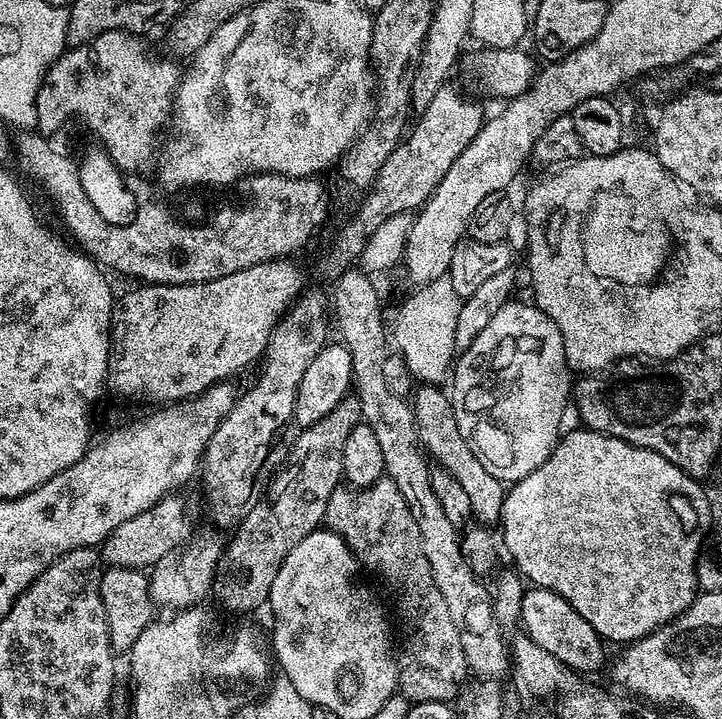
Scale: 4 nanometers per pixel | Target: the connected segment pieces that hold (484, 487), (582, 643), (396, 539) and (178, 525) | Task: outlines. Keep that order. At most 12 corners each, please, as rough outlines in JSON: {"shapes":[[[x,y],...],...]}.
{"shapes":[[[432,382],[415,389],[425,453],[470,498],[477,525],[496,526],[506,484],[470,450],[452,402]],[[529,587],[523,631],[572,671],[603,666],[605,641],[566,598]],[[387,478],[337,490],[324,524],[388,587],[409,702],[470,675],[418,526]],[[179,495],[164,496],[102,543],[113,568],[151,569],[189,541]]]}

